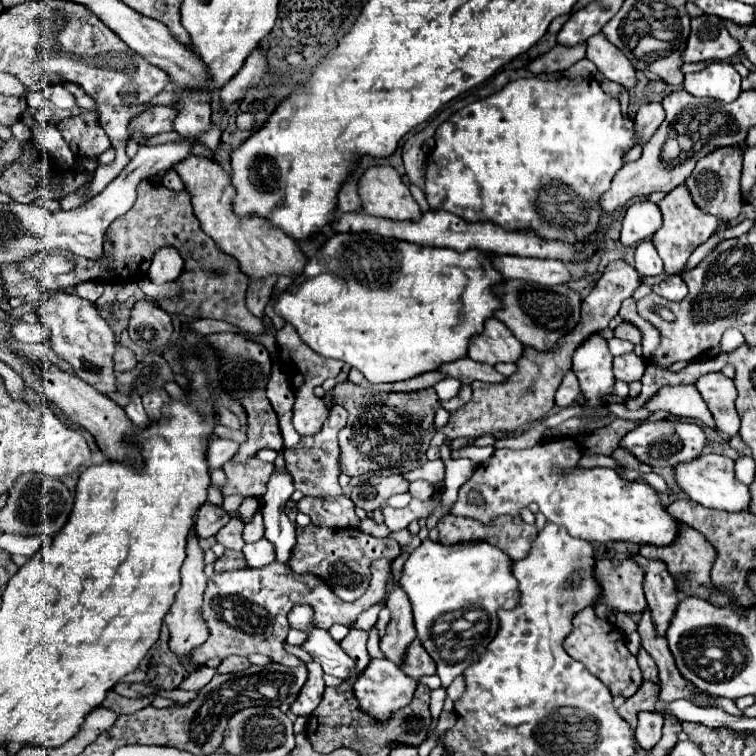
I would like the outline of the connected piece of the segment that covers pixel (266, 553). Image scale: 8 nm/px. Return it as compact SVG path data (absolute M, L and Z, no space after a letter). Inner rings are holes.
M261 538L261 540L253 542L253 544L247 544L243 548L243 554L247 558L247 566L251 566L251 568L261 568L261 566L275 560L273 546L269 546L265 538Z

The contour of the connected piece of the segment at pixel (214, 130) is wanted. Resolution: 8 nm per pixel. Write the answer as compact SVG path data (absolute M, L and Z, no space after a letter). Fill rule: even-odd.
M211 124L211 128L209 128L207 136L201 136L201 138L197 138L197 140L199 140L199 142L203 142L203 144L207 144L211 150L213 150L213 148L217 148L217 144L219 144L219 140L221 140L219 124Z

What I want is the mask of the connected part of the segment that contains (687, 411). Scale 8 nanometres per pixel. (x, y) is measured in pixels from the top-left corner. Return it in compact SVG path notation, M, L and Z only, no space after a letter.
M679 384L679 386L663 386L655 396L651 396L645 404L645 410L665 410L673 416L683 416L683 418L695 418L701 420L703 424L715 428L713 416L703 402L701 394L697 392L695 384Z

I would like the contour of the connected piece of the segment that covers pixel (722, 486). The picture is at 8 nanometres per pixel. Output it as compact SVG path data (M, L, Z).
M703 454L691 462L681 462L673 468L677 486L697 504L703 504L705 508L715 510L727 510L727 512L739 512L747 510L749 504L749 488L741 484L735 478L733 472L733 460L725 454Z

